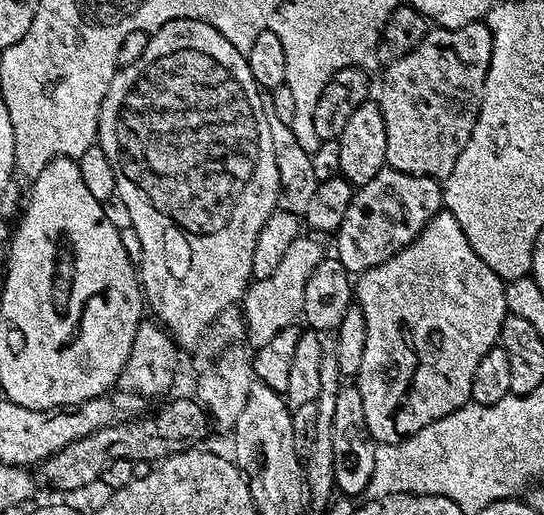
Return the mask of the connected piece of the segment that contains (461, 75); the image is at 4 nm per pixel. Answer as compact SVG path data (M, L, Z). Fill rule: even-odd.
M483 22L467 23L458 29L433 26L412 51L383 68L380 92L377 95L375 92L374 99L380 106L385 125L384 162L387 166L437 181L448 178L454 169L454 161L458 161L476 124L476 115L480 111L480 90L484 88L484 74L488 71L488 56L491 54L492 35Z

